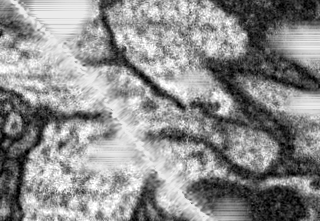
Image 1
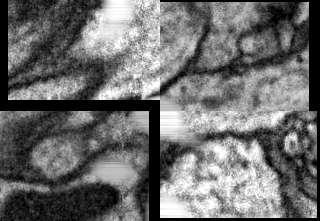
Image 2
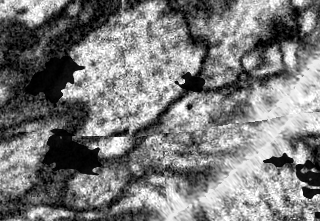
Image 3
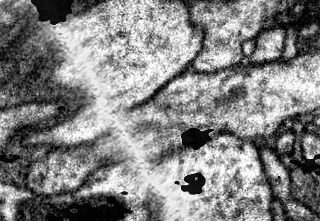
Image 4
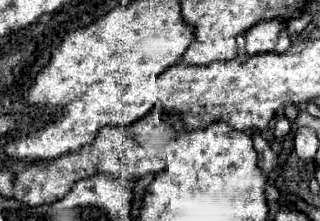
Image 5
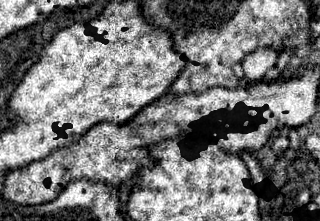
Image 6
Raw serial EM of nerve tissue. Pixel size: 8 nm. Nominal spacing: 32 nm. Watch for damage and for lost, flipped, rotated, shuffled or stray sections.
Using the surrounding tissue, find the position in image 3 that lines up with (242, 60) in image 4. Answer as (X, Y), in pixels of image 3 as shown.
(243, 77)

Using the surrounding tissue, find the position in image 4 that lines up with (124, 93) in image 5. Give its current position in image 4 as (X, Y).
(127, 76)

